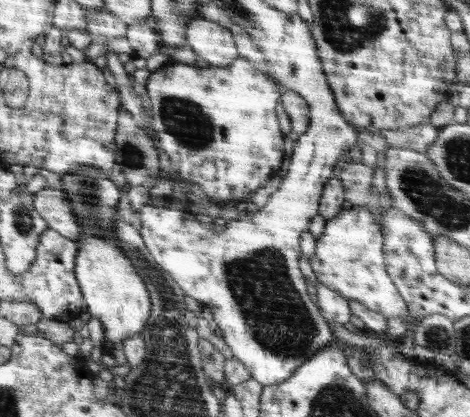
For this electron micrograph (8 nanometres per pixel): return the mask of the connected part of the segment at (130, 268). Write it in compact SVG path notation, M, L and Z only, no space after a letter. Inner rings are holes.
M88 167L64 174L60 180L82 233L78 243L76 277L86 303L85 317L100 320L106 336L101 348L116 358L117 365L122 365L127 362L122 350L123 340L144 330L150 317L151 301L142 277L114 240L112 216L116 212L120 190L110 182L109 176L88 170Z

